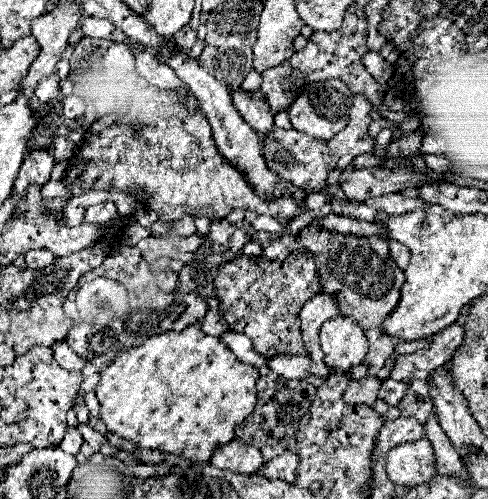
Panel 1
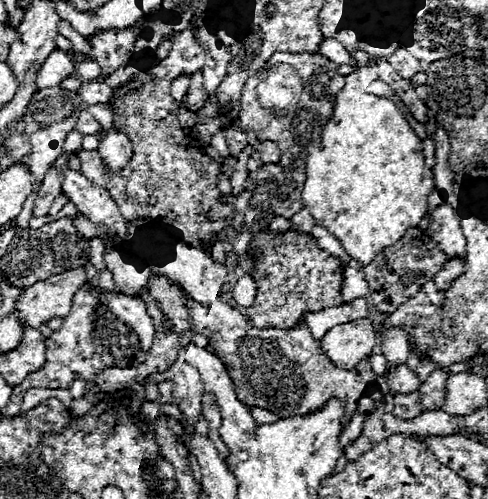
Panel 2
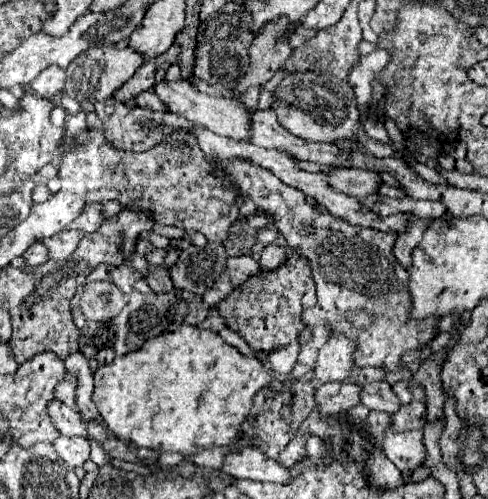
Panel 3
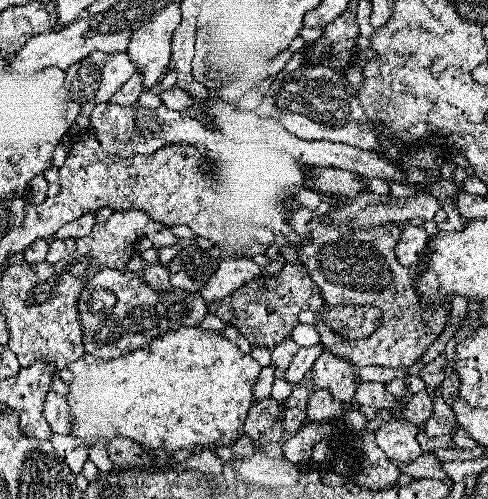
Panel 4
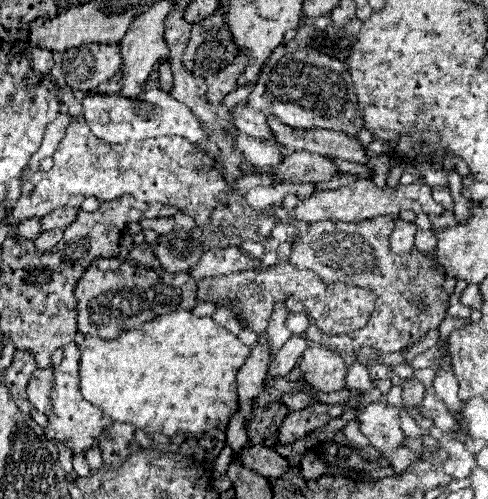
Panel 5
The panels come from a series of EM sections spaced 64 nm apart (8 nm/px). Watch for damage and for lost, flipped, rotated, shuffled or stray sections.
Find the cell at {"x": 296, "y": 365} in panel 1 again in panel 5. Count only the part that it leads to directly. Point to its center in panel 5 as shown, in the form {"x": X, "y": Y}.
{"x": 277, "y": 334}

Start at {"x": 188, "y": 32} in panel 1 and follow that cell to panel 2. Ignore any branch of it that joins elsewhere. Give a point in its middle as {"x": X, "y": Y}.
{"x": 50, "y": 190}

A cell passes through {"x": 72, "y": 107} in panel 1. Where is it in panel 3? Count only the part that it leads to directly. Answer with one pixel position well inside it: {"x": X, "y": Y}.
{"x": 77, "y": 124}

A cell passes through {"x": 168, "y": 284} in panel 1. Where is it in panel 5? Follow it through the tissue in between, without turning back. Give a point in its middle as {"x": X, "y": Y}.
{"x": 146, "y": 258}

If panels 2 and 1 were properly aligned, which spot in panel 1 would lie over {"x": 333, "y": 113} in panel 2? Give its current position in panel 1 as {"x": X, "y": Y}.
{"x": 135, "y": 350}

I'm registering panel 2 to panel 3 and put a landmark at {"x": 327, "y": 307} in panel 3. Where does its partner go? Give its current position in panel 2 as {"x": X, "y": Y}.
{"x": 305, "y": 336}

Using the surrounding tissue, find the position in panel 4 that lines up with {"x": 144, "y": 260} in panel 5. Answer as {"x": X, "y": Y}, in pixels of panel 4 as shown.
{"x": 152, "y": 275}

